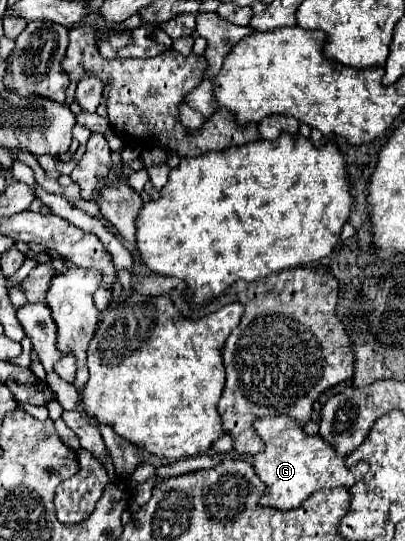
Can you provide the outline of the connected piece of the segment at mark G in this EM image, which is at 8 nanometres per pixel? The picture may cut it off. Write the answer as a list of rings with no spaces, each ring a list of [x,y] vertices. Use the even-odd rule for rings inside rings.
[[[263,417],[253,423],[255,433],[263,439],[265,451],[257,453],[251,459],[251,465],[257,473],[257,477],[265,483],[265,495],[259,499],[259,505],[273,507],[281,511],[297,509],[311,493],[319,489],[335,489],[345,487],[349,489],[353,483],[357,483],[363,473],[367,473],[367,463],[357,463],[355,467],[345,467],[345,457],[339,457],[319,435],[305,435],[291,417]]]

